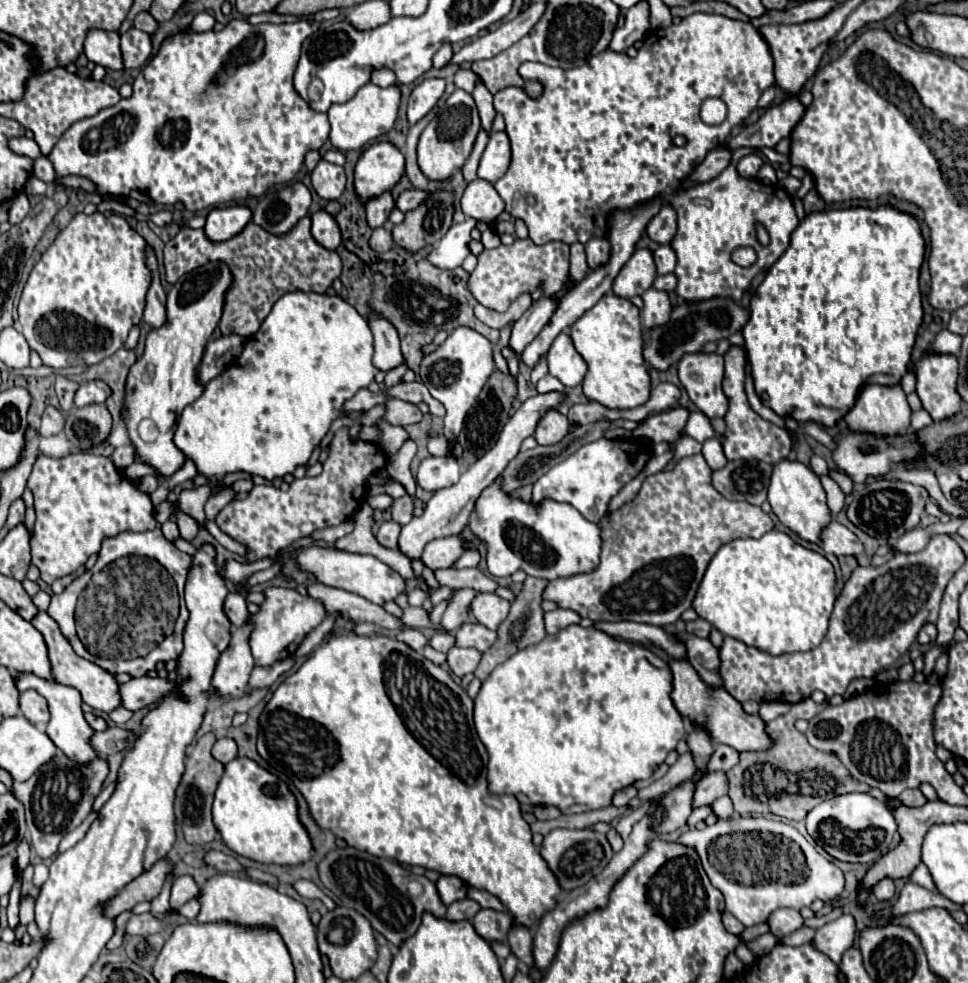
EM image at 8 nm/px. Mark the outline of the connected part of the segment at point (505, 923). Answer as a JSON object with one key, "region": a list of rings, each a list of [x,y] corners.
{"region":[[[482,909],[474,919],[472,919],[472,925],[476,929],[476,933],[480,937],[484,937],[488,943],[502,943],[506,941],[506,935],[510,933],[512,929],[512,917],[502,911],[492,911],[492,909]]]}

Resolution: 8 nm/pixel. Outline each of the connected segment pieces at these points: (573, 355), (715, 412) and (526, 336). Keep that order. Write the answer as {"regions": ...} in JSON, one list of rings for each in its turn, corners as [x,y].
{"regions":[[[[562,331],[552,343],[548,351],[548,367],[550,375],[558,377],[566,387],[576,387],[582,383],[586,375],[586,361],[574,349],[574,343],[566,331]]],[[[692,353],[678,363],[678,377],[696,407],[708,417],[724,417],[728,409],[722,393],[724,357],[718,353]]],[[[540,297],[540,301],[532,303],[530,309],[514,323],[512,337],[508,347],[512,349],[514,355],[520,355],[526,345],[540,333],[540,329],[550,321],[552,313],[556,309],[556,301],[548,297]]]]}

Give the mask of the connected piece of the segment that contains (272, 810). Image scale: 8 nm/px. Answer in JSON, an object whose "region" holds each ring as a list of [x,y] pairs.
{"region":[[[236,757],[224,769],[212,805],[213,823],[224,843],[238,855],[264,865],[300,865],[316,855],[306,827],[298,819],[298,801],[288,785],[248,757]]]}

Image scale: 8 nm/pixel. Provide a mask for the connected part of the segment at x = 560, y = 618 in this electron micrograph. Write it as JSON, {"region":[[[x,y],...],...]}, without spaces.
{"region":[[[554,609],[554,611],[544,613],[544,625],[546,625],[548,635],[558,633],[560,629],[564,629],[572,623],[580,623],[580,615],[570,609]]]}

